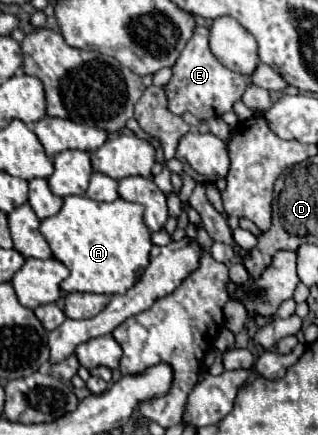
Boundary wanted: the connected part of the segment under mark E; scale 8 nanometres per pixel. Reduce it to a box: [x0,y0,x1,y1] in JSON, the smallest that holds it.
[165,27,249,121]

